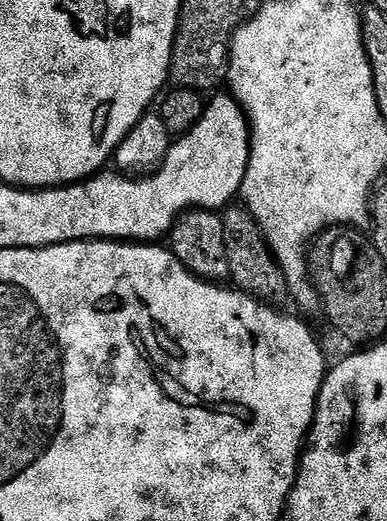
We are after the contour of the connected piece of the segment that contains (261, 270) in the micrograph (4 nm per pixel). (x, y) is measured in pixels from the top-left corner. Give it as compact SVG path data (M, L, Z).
M231 204L226 207L222 214L224 220L224 248L228 248L228 268L233 285L246 294L252 294L259 302L265 302L267 306L275 308L285 307L285 302L291 301L290 286L286 283L284 272L280 264L274 259L270 246L266 243L266 238L262 235L262 229L256 224L256 220L250 215L249 210L242 204Z

